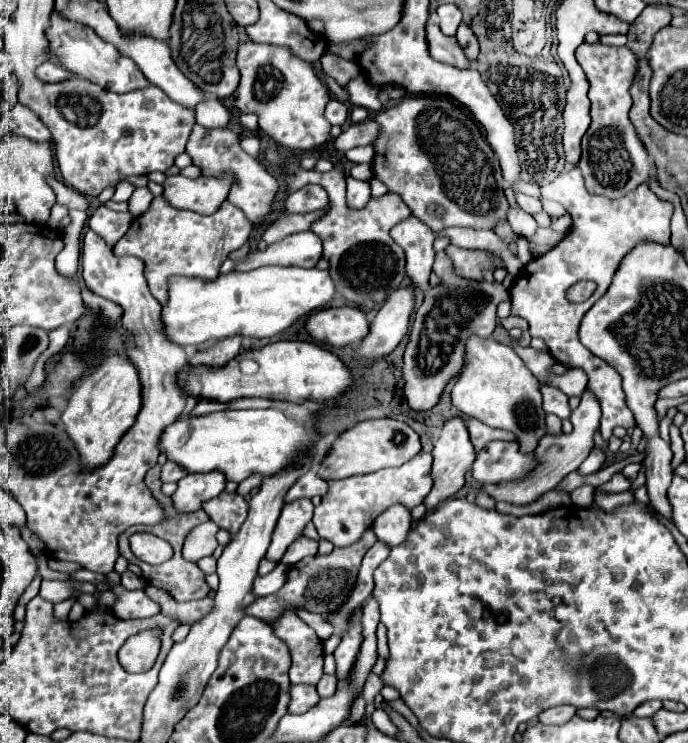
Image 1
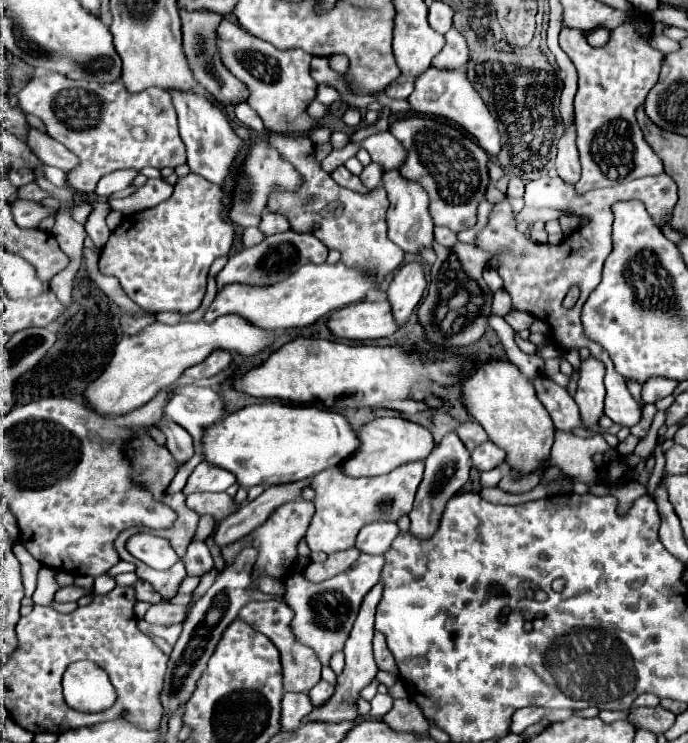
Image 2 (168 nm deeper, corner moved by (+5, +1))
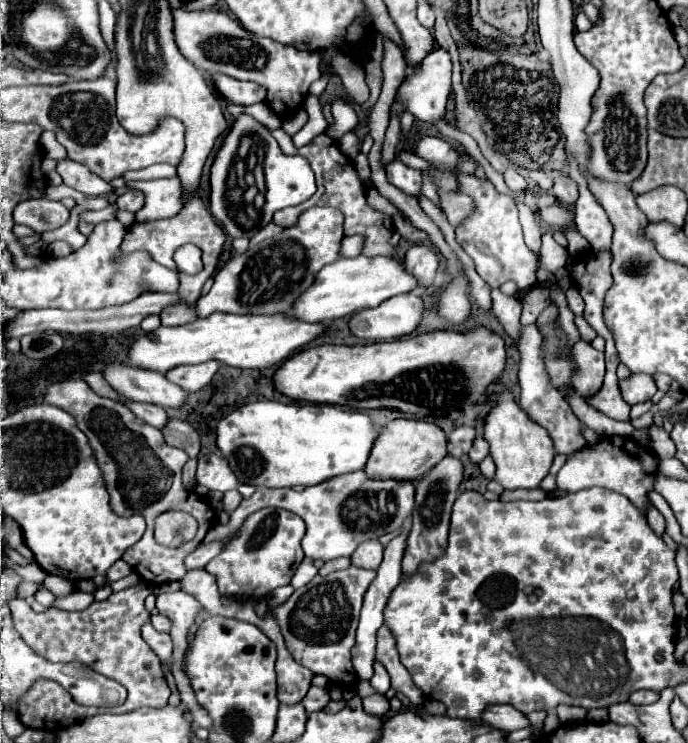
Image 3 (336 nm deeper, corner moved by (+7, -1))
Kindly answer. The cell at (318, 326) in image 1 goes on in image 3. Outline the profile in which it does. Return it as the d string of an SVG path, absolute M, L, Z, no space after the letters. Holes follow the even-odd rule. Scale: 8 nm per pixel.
M403 293L383 301L377 309L365 309L351 317L351 333L361 339L399 339L417 329L423 319L419 293Z

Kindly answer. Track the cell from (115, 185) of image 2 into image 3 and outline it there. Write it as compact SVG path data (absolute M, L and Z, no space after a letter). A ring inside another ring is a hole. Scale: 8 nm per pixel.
M63 159L57 165L57 173L63 177L63 183L75 191L81 191L83 195L107 195L113 191L113 187L97 177L95 173L89 173L85 165L77 165L71 159Z

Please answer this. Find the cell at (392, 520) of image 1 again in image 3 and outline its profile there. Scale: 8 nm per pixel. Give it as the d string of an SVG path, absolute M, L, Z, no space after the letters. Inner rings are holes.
M365 541L351 555L351 565L361 569L377 569L381 565L381 553L383 547L379 541Z

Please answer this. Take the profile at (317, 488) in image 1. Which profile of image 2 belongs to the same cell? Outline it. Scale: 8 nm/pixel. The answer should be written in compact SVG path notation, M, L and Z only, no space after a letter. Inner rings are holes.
M301 479L299 483L283 483L269 487L257 499L241 505L241 509L235 515L223 519L213 535L213 541L219 547L225 547L249 535L255 527L263 525L277 507L299 499L305 487L309 487L309 479Z

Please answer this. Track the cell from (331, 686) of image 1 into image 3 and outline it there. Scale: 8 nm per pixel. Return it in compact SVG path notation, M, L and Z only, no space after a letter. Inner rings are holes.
M311 687L307 691L307 695L303 697L303 707L307 709L307 713L313 713L313 711L321 711L325 707L325 703L329 701L329 693L327 689L323 687Z

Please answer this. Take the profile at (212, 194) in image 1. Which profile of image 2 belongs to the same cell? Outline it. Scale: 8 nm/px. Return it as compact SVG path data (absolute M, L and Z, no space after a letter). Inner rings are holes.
M159 177L159 179L149 179L131 197L109 199L109 205L111 205L111 209L119 209L125 215L129 215L135 211L143 211L145 207L155 207L157 203L169 199L171 195L173 195L173 185L167 183L163 177Z

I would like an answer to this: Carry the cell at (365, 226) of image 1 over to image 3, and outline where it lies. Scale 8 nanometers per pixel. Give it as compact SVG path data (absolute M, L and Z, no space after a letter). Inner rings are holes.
M283 129L273 131L273 137L279 143L283 153L303 155L311 163L311 169L315 171L315 177L317 177L317 193L309 201L305 201L301 205L277 211L273 215L273 223L281 225L281 227L291 227L293 223L297 223L297 215L301 211L307 211L309 207L317 207L317 205L337 207L345 215L345 235L355 235L355 233L363 233L365 235L365 249L363 249L365 255L391 255L391 243L389 243L389 237L391 237L391 217L381 213L381 211L375 211L367 203L367 199L365 199L367 187L361 183L359 175L353 171L353 163L339 151L337 143L331 137L327 137L325 133L321 133L309 145L305 145L301 149L295 149L291 137Z

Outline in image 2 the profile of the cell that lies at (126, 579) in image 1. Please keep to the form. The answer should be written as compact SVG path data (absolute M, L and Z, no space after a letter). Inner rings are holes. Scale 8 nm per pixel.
M139 579L139 581L133 585L133 589L135 589L135 595L137 595L139 601L157 603L157 601L161 599L161 595L159 595L157 591L153 591L153 587L151 587L147 581L141 581L141 579Z

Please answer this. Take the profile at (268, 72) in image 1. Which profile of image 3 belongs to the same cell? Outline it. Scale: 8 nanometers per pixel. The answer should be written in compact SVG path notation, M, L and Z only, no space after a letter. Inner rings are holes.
M171 9L171 13L175 43L187 61L203 71L215 71L241 81L257 81L265 85L267 103L281 119L291 117L299 109L311 83L321 77L321 55L317 51L299 51L273 39L255 37L221 11Z

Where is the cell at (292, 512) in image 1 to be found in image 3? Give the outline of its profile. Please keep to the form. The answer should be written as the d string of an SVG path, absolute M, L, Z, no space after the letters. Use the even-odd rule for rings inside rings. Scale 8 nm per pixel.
M265 507L251 513L235 537L225 543L223 551L205 567L217 579L221 595L235 599L265 599L277 587L289 585L295 569L303 561L301 539L305 535L305 523L301 517L279 507Z

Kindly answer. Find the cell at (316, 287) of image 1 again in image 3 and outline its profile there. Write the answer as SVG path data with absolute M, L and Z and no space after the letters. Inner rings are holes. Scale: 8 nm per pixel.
M359 255L355 259L339 259L335 263L325 265L317 277L313 287L309 287L299 299L297 305L293 305L291 311L295 317L301 317L303 321L313 321L313 323L321 323L321 321L333 321L339 317L347 317L353 315L357 311L363 309L371 309L377 307L379 303L401 295L401 293L409 293L415 291L419 287L419 281L405 271L403 263L395 257L367 257L367 255Z

